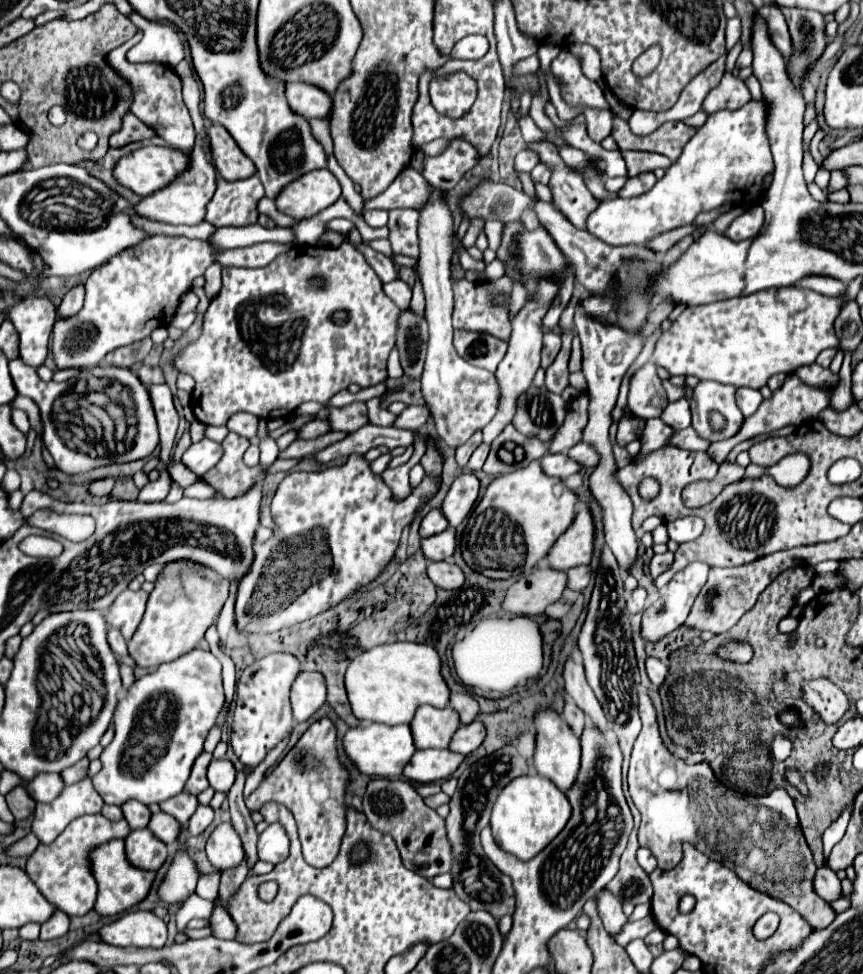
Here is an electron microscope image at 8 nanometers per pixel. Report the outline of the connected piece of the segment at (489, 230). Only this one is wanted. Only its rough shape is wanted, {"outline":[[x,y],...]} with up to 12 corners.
{"outline":[[485,222],[485,236],[491,250],[497,248],[503,224]]}

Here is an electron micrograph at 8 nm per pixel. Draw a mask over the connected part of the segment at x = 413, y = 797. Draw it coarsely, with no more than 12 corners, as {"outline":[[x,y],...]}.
{"outline":[[371,780],[363,812],[405,868],[451,870],[445,820],[405,780]]}

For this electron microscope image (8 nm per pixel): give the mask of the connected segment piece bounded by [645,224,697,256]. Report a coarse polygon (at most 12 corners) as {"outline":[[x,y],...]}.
{"outline":[[687,224],[655,236],[645,246],[655,254],[665,254],[687,234],[697,230]]}

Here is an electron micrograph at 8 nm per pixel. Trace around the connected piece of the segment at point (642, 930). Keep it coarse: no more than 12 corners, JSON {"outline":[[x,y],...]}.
{"outline":[[651,916],[627,922],[617,934],[615,942],[625,946],[635,938],[645,938],[655,930]]}

